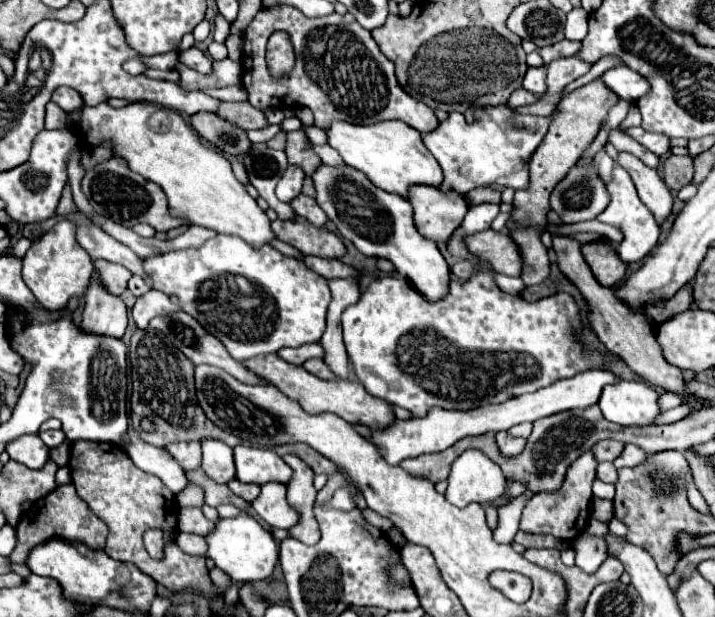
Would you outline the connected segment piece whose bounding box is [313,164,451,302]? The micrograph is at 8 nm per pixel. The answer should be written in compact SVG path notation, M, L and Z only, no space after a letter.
M319 166L313 174L317 202L325 210L325 214L335 222L339 234L351 240L359 252L365 256L387 258L393 262L399 276L407 278L419 294L423 294L429 302L437 302L439 298L447 296L451 272L441 256L435 242L423 238L413 224L411 218L411 202L403 200L397 194L383 192L371 184L371 180L351 166L333 168L333 166Z

